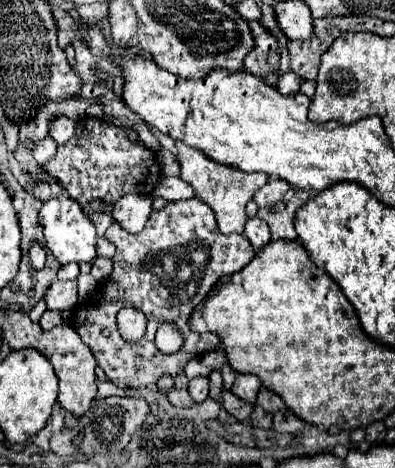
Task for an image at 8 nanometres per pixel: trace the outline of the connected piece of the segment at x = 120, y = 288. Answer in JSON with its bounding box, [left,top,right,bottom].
[74,199,256,387]

